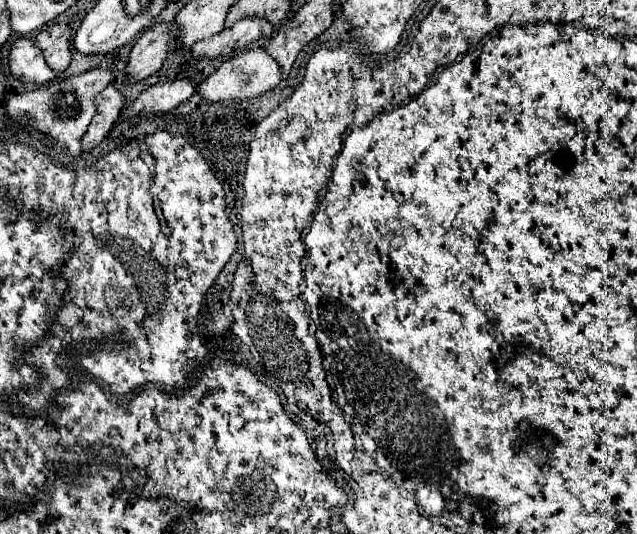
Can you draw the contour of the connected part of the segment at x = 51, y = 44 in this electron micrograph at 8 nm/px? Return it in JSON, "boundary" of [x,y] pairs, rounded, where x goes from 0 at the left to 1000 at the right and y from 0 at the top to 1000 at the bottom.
{"boundary":[[[85,43],[85,47],[72,51],[69,58],[63,58],[57,69],[57,84],[69,96],[69,107],[85,133],[97,137],[100,129],[107,129],[107,122],[113,114],[107,43]]]}

